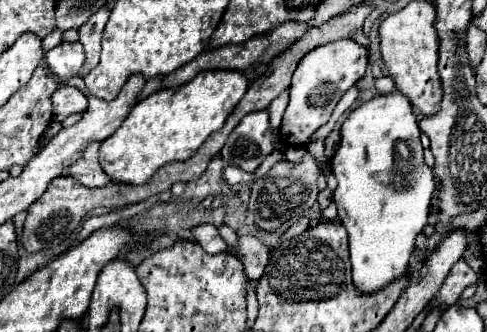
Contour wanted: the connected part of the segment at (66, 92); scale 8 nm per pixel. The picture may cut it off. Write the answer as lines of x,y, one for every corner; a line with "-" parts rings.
60,85
54,95
52,95
52,111
54,111
54,121
62,123
68,115
80,113
88,107
88,99
82,91
70,85

